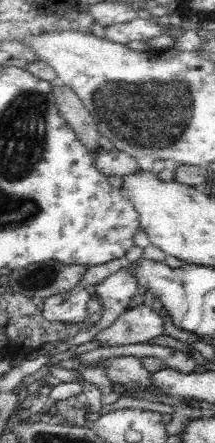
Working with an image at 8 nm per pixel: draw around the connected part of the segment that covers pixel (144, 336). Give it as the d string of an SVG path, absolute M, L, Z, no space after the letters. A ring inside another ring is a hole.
M146 302L125 310L111 327L100 331L92 340L100 347L148 344L165 335L163 332L162 317Z

